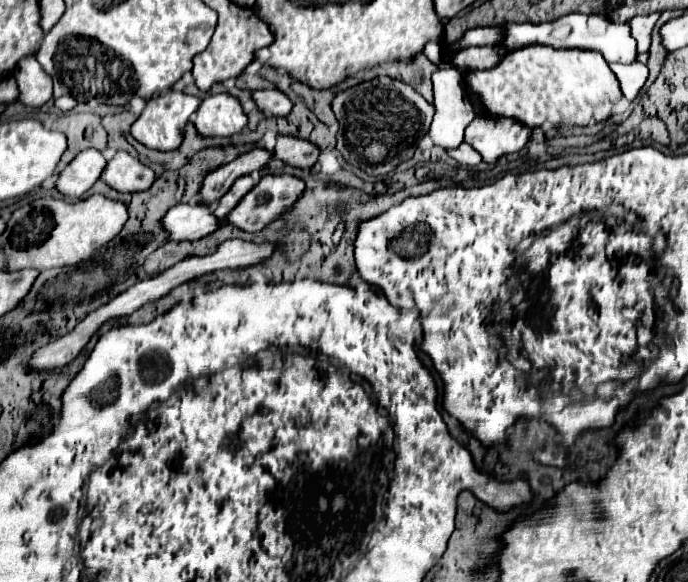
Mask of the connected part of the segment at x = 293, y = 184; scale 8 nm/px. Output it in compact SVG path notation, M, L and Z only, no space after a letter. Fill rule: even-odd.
M269 174L259 180L259 184L229 212L227 220L229 224L245 230L245 232L261 232L267 224L271 224L275 218L279 218L285 212L291 212L295 202L303 196L305 182L301 178L295 178L291 174Z

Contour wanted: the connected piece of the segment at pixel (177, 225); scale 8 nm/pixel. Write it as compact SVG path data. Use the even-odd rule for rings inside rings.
M177 204L167 212L167 216L163 218L163 224L165 224L165 230L169 230L171 240L201 240L201 238L209 236L211 232L215 232L221 226L221 220L217 216L213 216L213 212L207 204L197 204L197 206Z

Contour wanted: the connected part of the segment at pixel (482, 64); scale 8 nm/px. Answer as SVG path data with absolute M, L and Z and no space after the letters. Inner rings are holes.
M473 46L456 53L449 62L469 70L484 70L496 66L507 50L501 46Z

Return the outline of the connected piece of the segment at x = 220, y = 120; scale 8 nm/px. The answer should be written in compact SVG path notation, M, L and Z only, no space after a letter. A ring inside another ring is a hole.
M213 94L197 108L193 124L201 136L233 136L247 126L247 116L237 98Z

